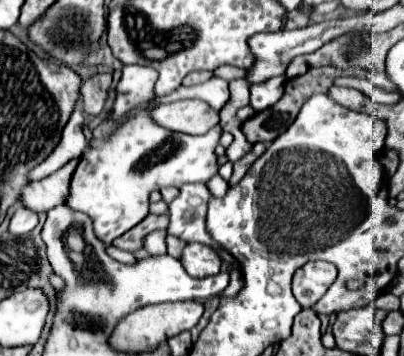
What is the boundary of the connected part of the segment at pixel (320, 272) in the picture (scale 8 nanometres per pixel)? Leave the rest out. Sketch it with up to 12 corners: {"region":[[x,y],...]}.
{"region":[[310,261],[294,273],[294,297],[312,307],[336,279],[332,263]]}

